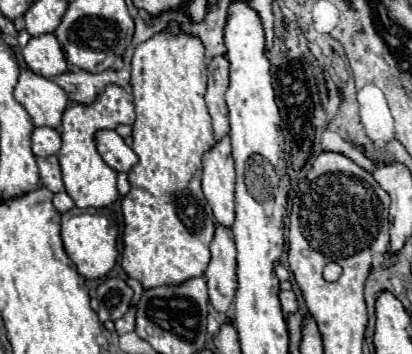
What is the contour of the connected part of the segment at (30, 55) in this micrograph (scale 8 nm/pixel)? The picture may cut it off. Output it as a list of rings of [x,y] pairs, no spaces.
[[[53,34],[31,38],[27,46],[23,48],[23,58],[35,74],[45,76],[45,78],[63,74],[67,70],[65,54]]]

